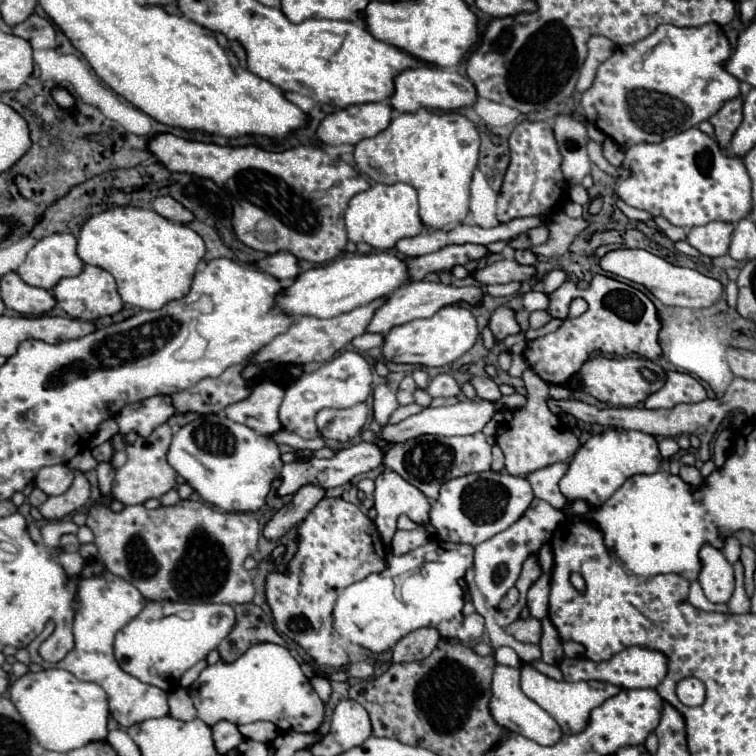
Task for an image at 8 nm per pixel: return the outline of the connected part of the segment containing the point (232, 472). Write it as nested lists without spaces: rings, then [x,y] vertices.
[[[206,414],[184,424],[168,450],[168,464],[196,490],[196,494],[226,512],[256,512],[266,504],[272,482],[280,476],[280,448],[252,428],[228,420],[224,414]]]

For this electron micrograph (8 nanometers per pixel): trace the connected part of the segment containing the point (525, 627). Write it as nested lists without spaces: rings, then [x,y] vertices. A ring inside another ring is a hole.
[[[532,616],[518,618],[512,624],[508,624],[504,630],[508,634],[512,634],[512,636],[520,636],[520,642],[536,642],[534,636],[540,636],[540,632],[542,632],[540,622],[536,618],[532,618]]]

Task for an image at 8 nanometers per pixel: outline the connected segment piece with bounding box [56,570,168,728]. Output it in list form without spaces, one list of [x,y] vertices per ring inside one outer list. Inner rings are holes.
[[[104,570],[100,576],[92,576],[92,578],[78,578],[76,582],[76,600],[74,600],[74,648],[72,652],[66,654],[66,658],[62,662],[58,662],[58,668],[64,668],[68,672],[72,672],[78,680],[84,682],[94,682],[100,684],[104,688],[104,692],[108,694],[108,702],[110,702],[110,714],[112,718],[128,728],[134,724],[140,724],[148,718],[162,718],[168,714],[168,702],[166,702],[166,692],[140,682],[138,678],[126,674],[116,658],[114,658],[114,636],[116,632],[126,626],[132,618],[136,618],[140,614],[140,610],[144,608],[146,600],[144,596],[138,592],[136,586],[132,586],[130,582],[126,582],[120,576],[110,574],[108,570]]]

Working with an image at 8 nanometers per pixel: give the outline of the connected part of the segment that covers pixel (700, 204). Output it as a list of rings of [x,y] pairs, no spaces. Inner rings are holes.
[[[690,128],[660,144],[636,144],[624,152],[624,164],[632,170],[628,180],[616,182],[618,196],[632,208],[664,216],[674,226],[692,228],[712,220],[740,222],[752,210],[750,176],[740,158],[722,154],[712,136]]]

